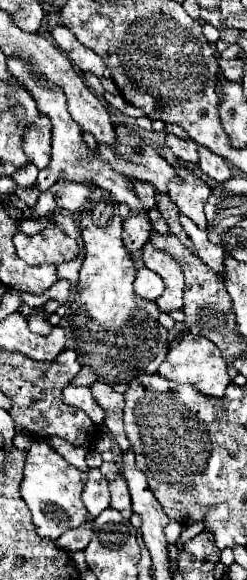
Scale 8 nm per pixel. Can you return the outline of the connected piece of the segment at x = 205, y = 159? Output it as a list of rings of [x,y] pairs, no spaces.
[[[199,146],[199,168],[213,180],[217,182],[225,182],[231,178],[229,166],[221,156],[215,156],[209,148]]]

